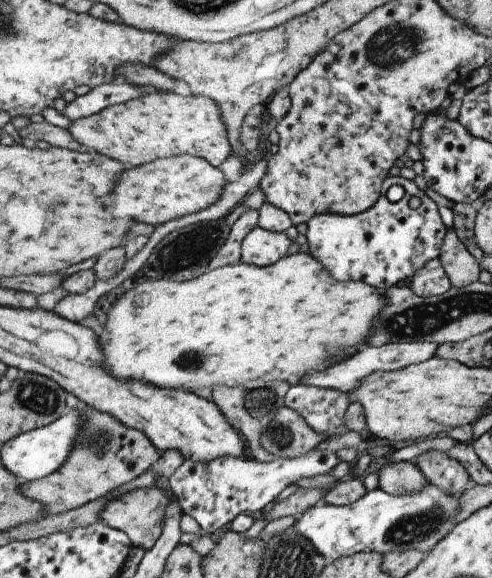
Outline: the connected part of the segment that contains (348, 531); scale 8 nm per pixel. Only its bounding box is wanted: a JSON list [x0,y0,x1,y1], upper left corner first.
[293,483,461,562]

